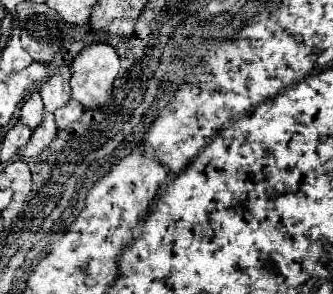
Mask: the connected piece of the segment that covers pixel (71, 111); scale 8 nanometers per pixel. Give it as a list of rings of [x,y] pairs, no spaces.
[[[70,99],[70,101],[68,101],[68,105],[66,105],[64,109],[58,109],[58,111],[54,113],[58,129],[62,131],[62,129],[70,127],[72,123],[76,123],[76,121],[82,117],[82,113],[84,113],[84,107],[82,107],[82,105],[76,105],[76,101],[72,101],[72,99]]]

